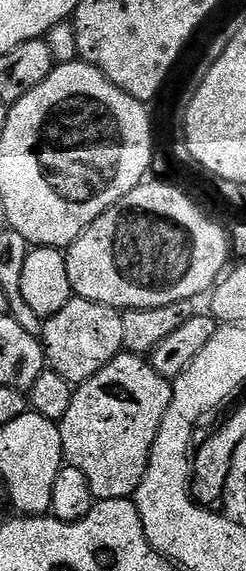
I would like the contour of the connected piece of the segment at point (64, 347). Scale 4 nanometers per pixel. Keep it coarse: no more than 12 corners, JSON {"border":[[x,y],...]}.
{"border":[[74,296],[45,321],[50,369],[85,382],[122,353],[122,313]]}

